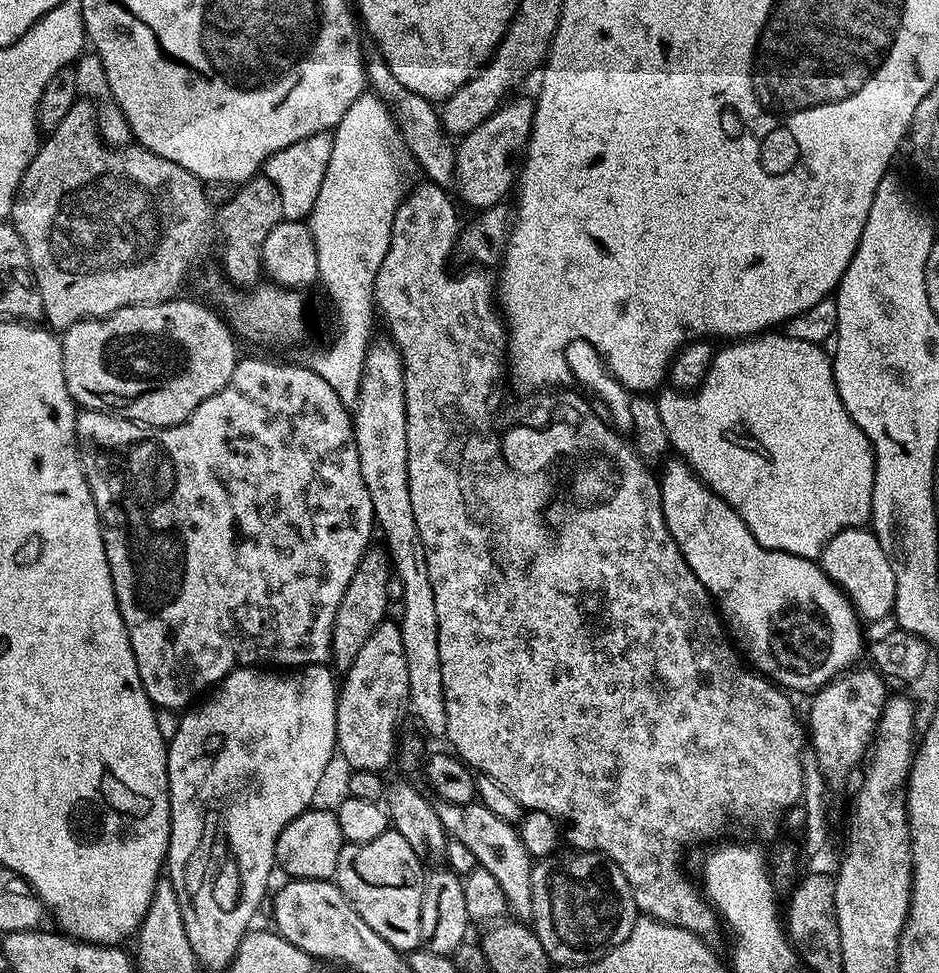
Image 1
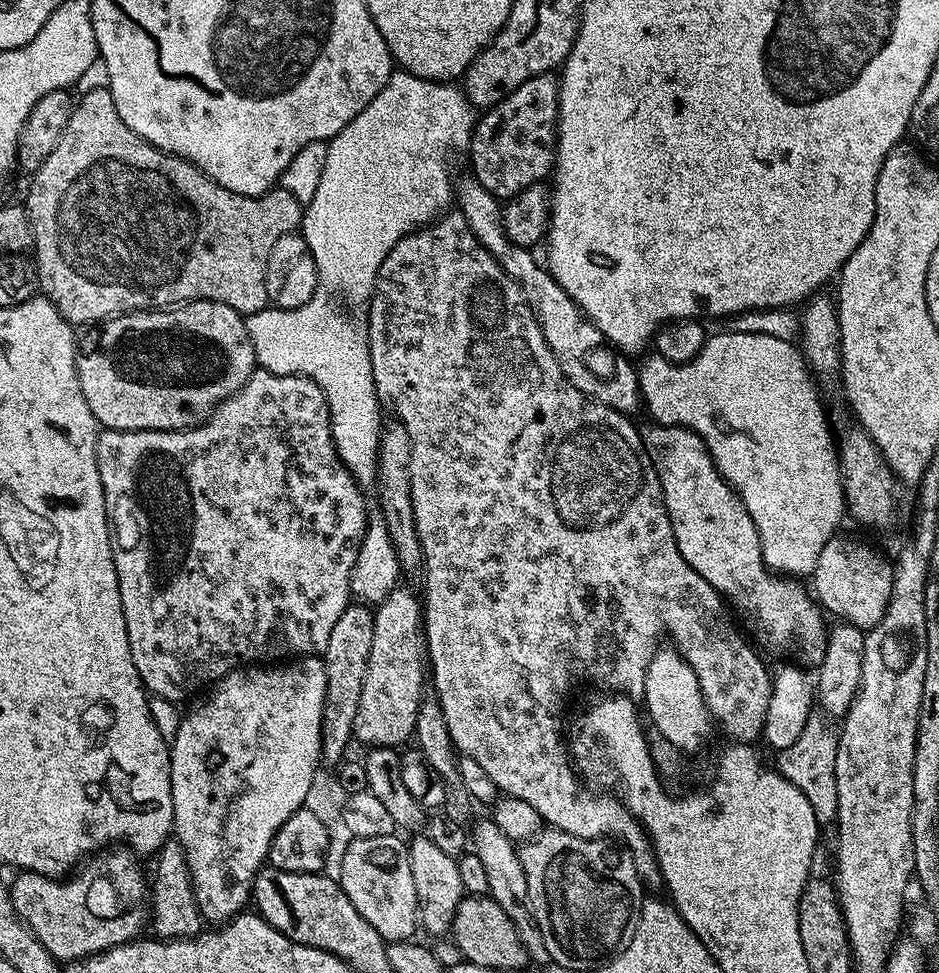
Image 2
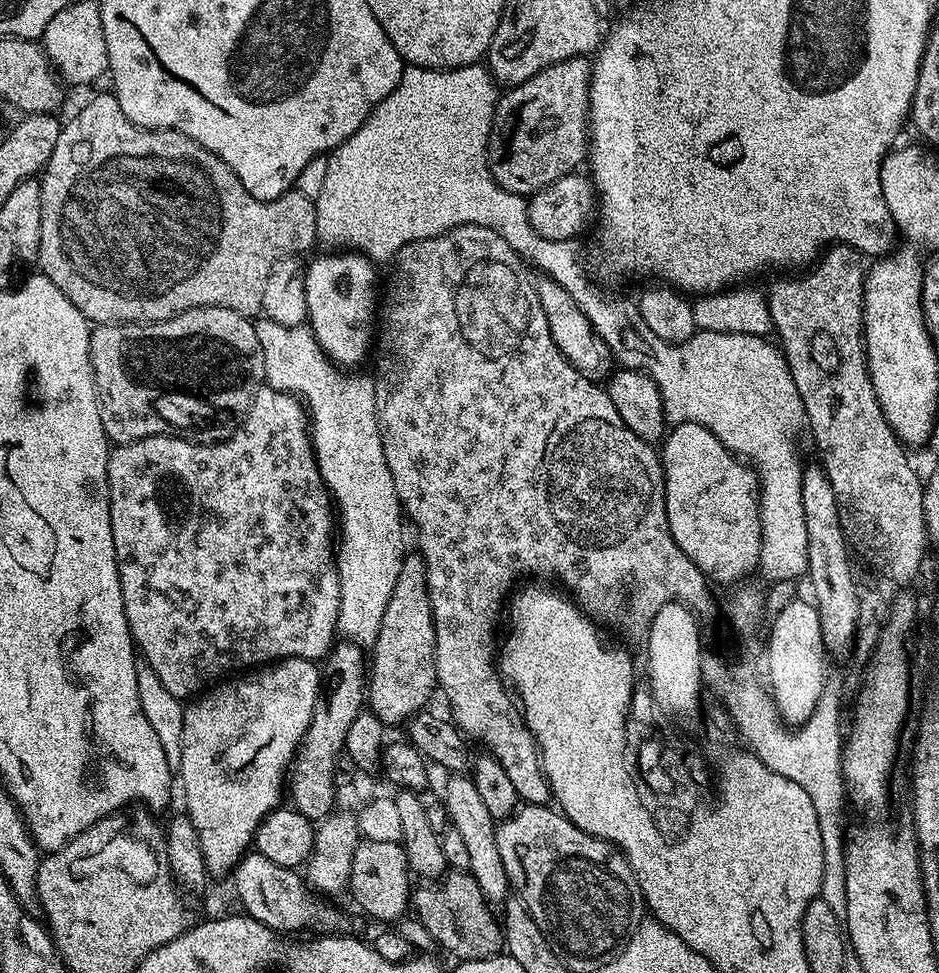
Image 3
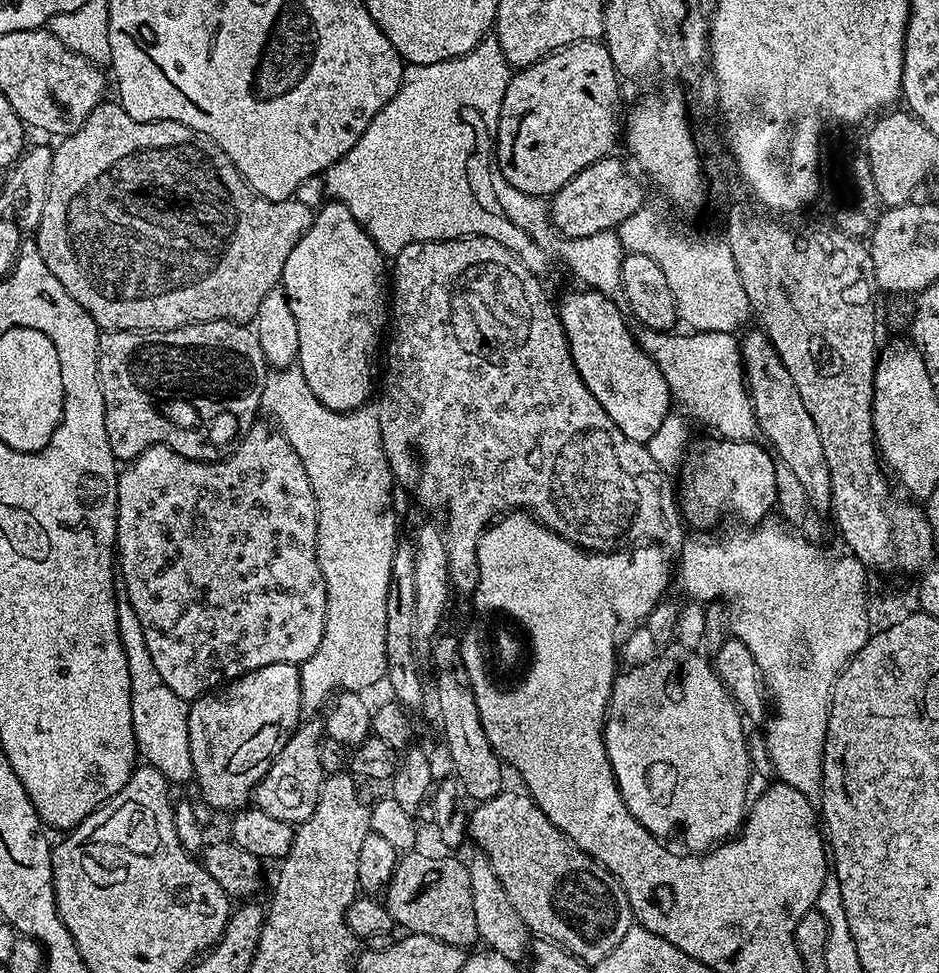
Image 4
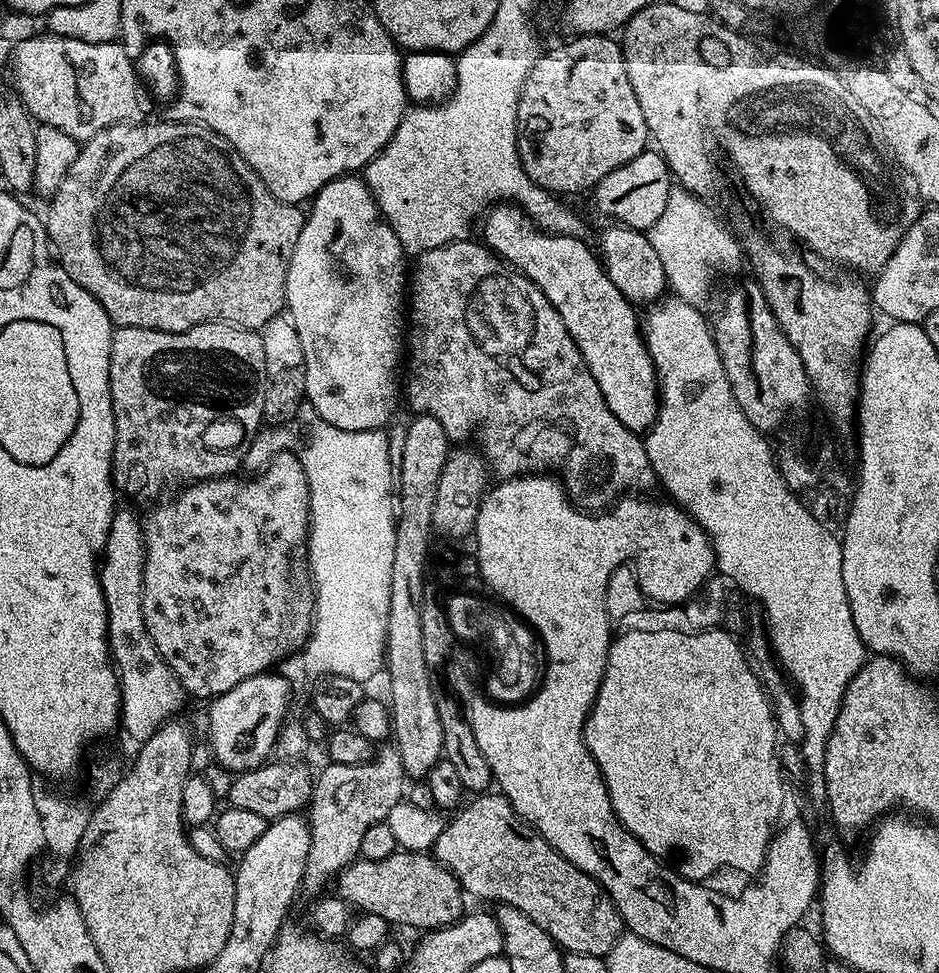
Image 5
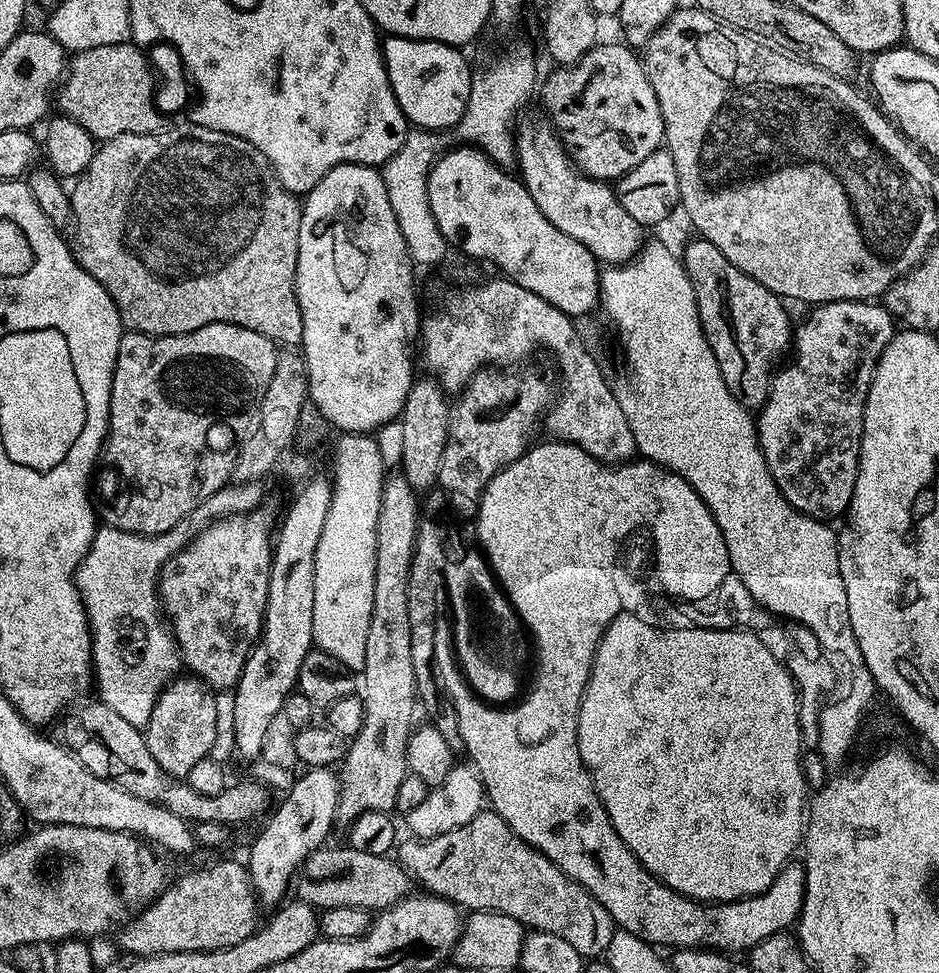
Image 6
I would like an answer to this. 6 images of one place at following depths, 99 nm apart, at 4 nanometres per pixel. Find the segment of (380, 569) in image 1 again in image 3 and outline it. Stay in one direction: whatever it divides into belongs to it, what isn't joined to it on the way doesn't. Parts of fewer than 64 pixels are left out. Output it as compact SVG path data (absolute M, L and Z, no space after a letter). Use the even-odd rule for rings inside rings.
M347 638L333 643L331 652L322 664L320 696L316 699L310 726L290 765L286 792L287 795L292 795L291 807L313 822L331 816L337 807L338 789L334 782L334 774L338 754L344 751L346 734L350 731L354 718L358 718L358 714L366 708L366 681L370 676L370 668L366 658L364 662L364 652L365 649L361 645L353 644Z

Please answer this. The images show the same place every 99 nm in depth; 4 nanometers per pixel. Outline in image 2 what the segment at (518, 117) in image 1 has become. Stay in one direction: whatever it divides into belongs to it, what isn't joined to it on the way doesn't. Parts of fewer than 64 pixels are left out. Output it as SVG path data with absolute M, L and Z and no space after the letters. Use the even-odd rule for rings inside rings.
M551 75L532 76L477 119L470 145L470 172L486 190L490 190L490 194L497 198L517 196L531 184L541 183L551 173L556 159L559 97L557 81Z

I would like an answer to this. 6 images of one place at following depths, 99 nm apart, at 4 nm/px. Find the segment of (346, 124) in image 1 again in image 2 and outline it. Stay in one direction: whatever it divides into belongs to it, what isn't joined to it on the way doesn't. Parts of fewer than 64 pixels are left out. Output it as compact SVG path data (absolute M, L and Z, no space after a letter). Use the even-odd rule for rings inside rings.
M403 70L393 71L392 77L374 94L374 98L338 135L327 141L328 153L326 154L326 166L322 169L322 179L318 181L318 190L314 198L303 209L299 231L304 237L306 246L310 246L310 254L316 260L316 273L318 282L316 283L316 293L306 302L297 308L277 308L269 307L266 314L248 314L244 316L246 334L250 334L250 342L254 346L257 365L265 372L282 374L283 376L305 376L314 382L326 394L326 402L330 412L330 426L332 427L332 441L336 443L336 452L340 455L340 461L348 467L352 477L356 479L361 489L368 490L376 482L376 455L380 444L380 429L382 419L382 405L376 387L374 386L374 370L370 362L370 346L368 345L368 325L365 320L365 312L368 301L372 298L372 287L376 285L376 275L390 250L394 250L396 243L408 233L423 228L425 224L432 223L453 203L454 200L454 171L452 172L452 155L469 147L472 142L472 130L476 127L478 119L477 113L464 94L463 87L452 82L441 82L438 80L427 80L421 76L415 76L413 72Z

